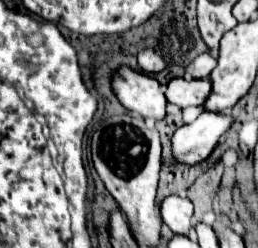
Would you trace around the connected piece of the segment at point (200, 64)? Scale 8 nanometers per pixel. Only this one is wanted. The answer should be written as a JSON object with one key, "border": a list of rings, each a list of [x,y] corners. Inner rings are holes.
{"border":[[[202,53],[186,67],[186,73],[190,73],[194,79],[208,79],[214,67],[216,67],[216,59],[210,53]]]}

